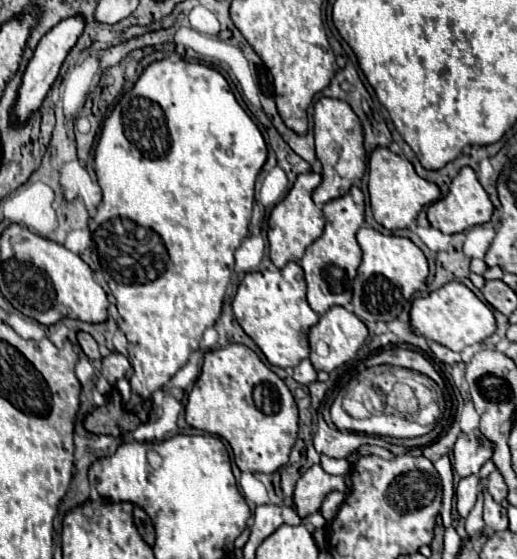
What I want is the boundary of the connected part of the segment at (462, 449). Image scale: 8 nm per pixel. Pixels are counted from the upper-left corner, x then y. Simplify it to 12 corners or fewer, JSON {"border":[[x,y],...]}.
{"border":[[477,432],[461,434],[453,446],[453,468],[461,478],[479,474],[493,456]]}

